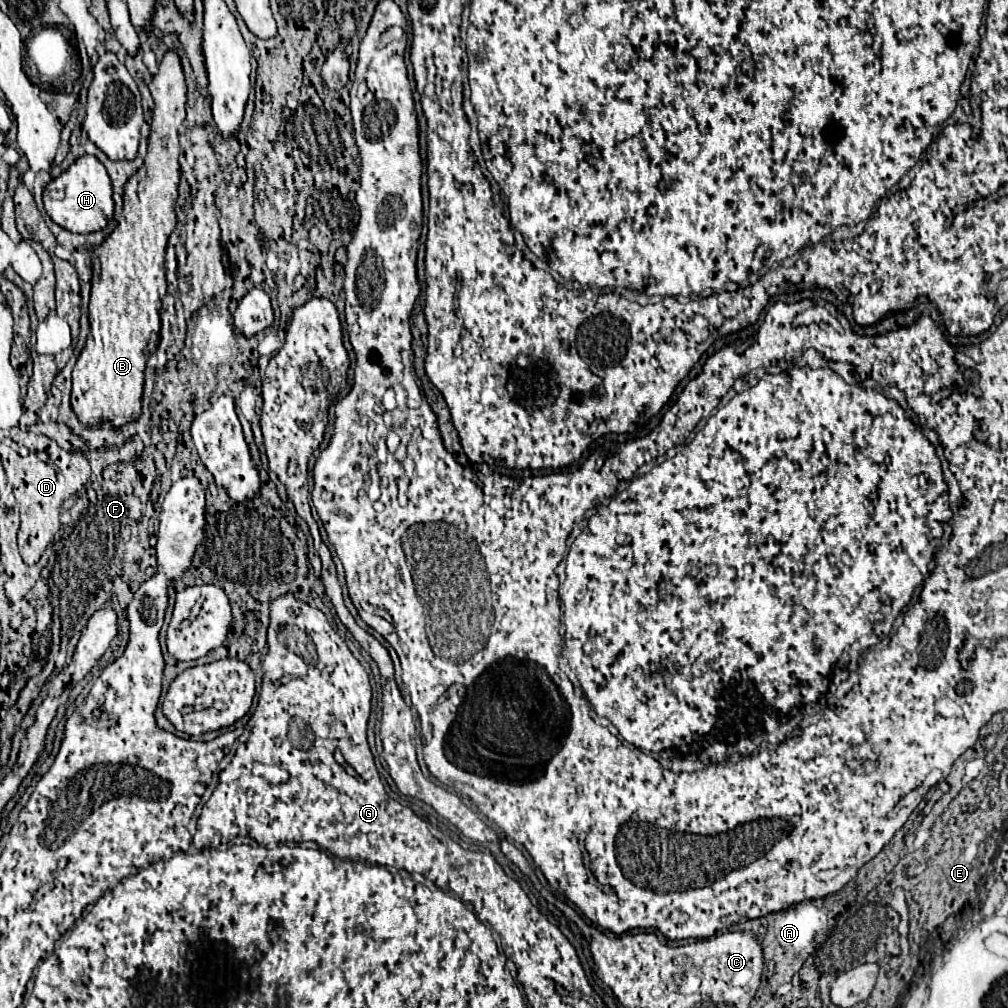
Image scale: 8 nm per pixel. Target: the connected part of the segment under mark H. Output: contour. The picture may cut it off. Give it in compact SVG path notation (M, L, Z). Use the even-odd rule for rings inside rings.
M94 155L78 157L64 173L44 187L44 209L54 223L72 233L92 233L104 229L114 215L112 185L106 167Z

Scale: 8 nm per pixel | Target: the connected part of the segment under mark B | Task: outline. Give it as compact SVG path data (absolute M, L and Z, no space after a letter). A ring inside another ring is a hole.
M174 49L166 51L158 73L154 75L152 83L148 85L154 97L154 111L150 123L150 137L148 137L148 155L144 159L142 169L130 177L124 185L124 223L126 227L116 227L104 241L94 249L92 255L92 293L89 301L90 333L86 340L86 347L82 349L76 367L72 371L72 409L78 419L92 427L100 419L110 419L116 427L124 425L130 419L140 415L140 401L142 401L142 387L144 387L144 367L148 357L156 351L158 343L152 343L160 335L160 289L166 283L166 267L164 267L164 253L170 233L176 227L176 197L178 197L178 179L180 179L180 145L178 145L178 127L182 125L186 113L186 83L180 57Z

